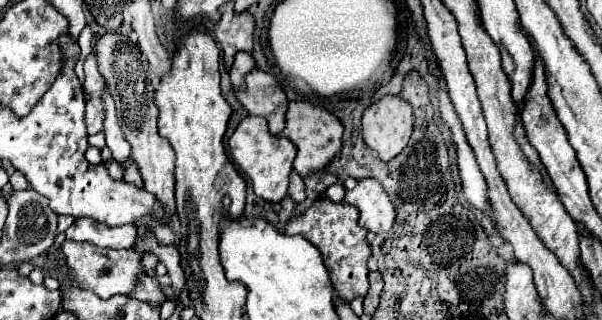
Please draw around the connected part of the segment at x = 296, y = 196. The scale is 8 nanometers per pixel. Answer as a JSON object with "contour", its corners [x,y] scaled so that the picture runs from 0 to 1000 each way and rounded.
{"contour":[[[483,544],[480,613],[483,613],[490,631],[503,631],[503,625],[507,625],[507,575],[503,575],[503,556],[493,550],[493,544]]]}

